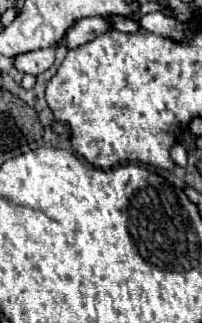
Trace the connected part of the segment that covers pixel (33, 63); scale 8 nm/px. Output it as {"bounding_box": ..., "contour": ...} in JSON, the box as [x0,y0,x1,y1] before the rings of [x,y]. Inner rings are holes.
{"bounding_box":[16,47,54,75],"contour":[[[54,47],[22,53],[16,57],[16,67],[22,73],[30,73],[30,75],[38,75],[38,73],[46,71],[52,63],[54,63]]]}

